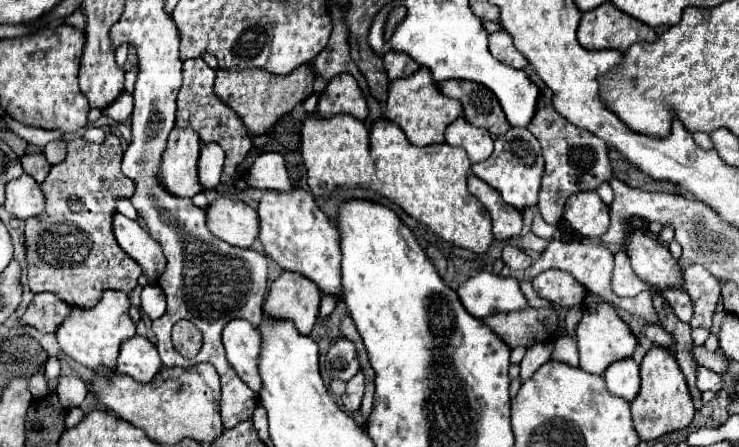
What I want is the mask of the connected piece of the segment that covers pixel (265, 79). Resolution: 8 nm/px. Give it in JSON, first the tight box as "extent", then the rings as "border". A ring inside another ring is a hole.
{"extent":[215,65,315,135],"border":[[[301,65],[299,69],[283,77],[275,77],[263,69],[247,69],[237,73],[219,69],[215,79],[215,95],[241,117],[251,135],[263,135],[277,123],[277,119],[291,113],[295,105],[303,103],[313,93],[313,81],[315,73],[309,65]]]}

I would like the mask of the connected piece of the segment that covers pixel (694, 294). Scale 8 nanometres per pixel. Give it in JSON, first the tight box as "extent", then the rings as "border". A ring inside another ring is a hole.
{"extent":[683,265,721,329],"border":[[[691,265],[683,271],[683,291],[693,301],[693,317],[689,325],[709,329],[721,295],[719,281],[703,265]]]}

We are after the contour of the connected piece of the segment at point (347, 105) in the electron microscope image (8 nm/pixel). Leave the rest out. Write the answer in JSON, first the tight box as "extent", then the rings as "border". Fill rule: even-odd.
{"extent":[317,73,369,121],"border":[[[347,73],[333,77],[327,83],[327,89],[321,93],[317,103],[317,115],[323,119],[343,115],[343,113],[353,115],[359,121],[365,121],[369,113],[357,81]]]}

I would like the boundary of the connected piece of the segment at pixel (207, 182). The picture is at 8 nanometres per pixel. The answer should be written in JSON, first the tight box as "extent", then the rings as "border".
{"extent":[198,143,225,189],"border":[[[209,143],[202,146],[198,163],[200,183],[203,183],[209,189],[218,185],[223,173],[224,161],[225,153],[220,145]]]}

